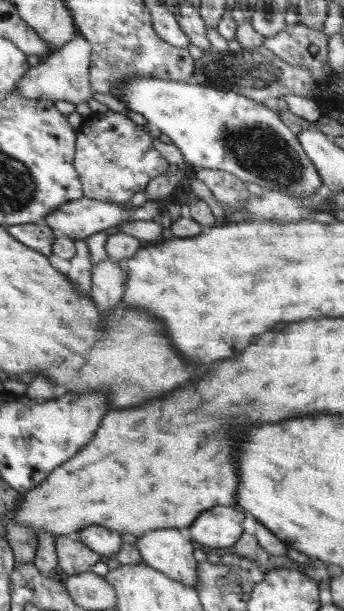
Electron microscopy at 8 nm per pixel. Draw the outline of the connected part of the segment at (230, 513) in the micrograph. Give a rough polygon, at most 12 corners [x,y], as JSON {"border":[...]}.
{"border":[[219,505],[190,526],[192,540],[208,547],[233,546],[244,512]]}

